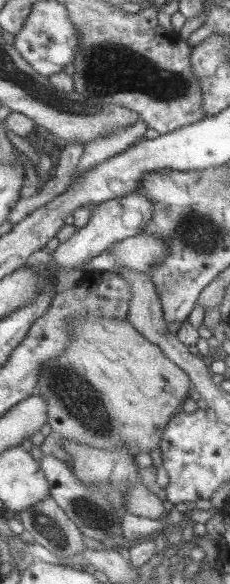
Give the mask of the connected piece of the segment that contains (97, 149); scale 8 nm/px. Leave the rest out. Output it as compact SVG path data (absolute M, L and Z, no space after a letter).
M140 118L140 121L133 124L132 127L87 143L74 179L81 177L86 171L90 171L91 168L97 167L97 164L111 159L112 156L126 152L128 148L132 148L138 142L144 140L146 138L146 130L149 128L146 121Z

